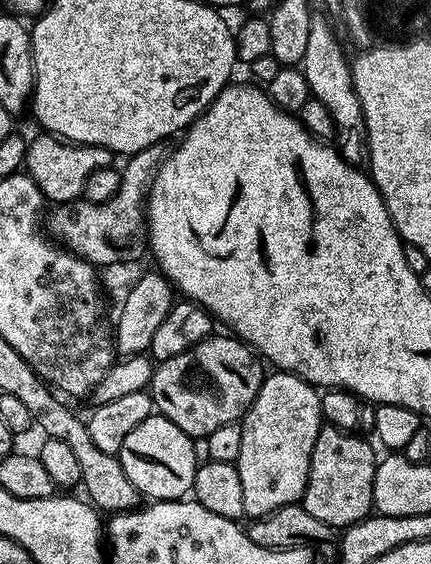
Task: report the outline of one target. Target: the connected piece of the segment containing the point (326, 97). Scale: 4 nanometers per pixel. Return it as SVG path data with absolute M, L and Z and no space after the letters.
M320 17L313 18L310 34L306 40L306 53L299 66L306 77L308 94L313 99L322 101L326 109L330 109L330 117L334 117L336 138L334 146L340 152L343 162L353 165L364 165L368 162L368 134L366 121L362 113L362 105L358 101L358 93L352 80L350 55L344 52L336 31Z

